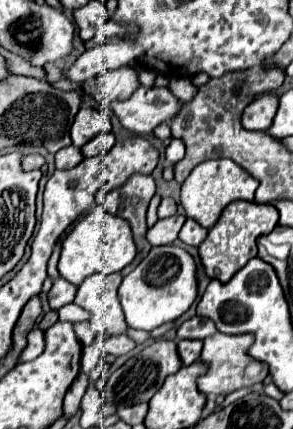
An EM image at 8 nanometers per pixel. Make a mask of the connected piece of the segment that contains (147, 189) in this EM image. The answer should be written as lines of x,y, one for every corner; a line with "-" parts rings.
134,174
120,188
106,192
100,202
110,214
128,220
140,260
152,248
150,242
146,240
146,230
148,230
146,228
146,210
148,210
148,202
154,196
154,192
156,192
156,186
154,186
152,176

